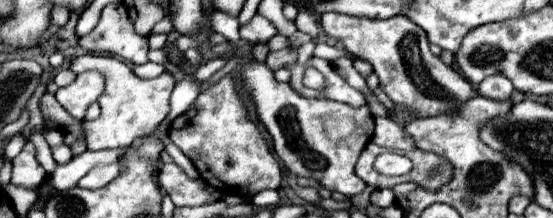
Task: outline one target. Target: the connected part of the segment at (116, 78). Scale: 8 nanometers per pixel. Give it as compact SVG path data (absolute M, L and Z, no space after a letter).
M84 54L74 58L70 70L76 75L86 70L98 70L106 78L106 90L102 94L102 100L98 100L102 114L94 122L84 122L86 144L90 150L130 146L136 138L148 136L170 112L170 94L176 84L170 72L164 72L154 80L144 80L138 78L132 72L132 68L126 62L118 60L116 56L98 56L98 54Z

